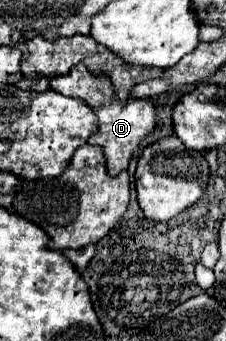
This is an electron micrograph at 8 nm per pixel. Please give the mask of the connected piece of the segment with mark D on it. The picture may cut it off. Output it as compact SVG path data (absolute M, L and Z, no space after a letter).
M84 64L72 66L72 70L64 76L52 78L52 90L72 96L72 98L82 98L92 106L98 114L98 132L92 134L88 140L90 144L98 144L104 148L104 156L108 162L108 174L116 176L122 170L128 168L134 150L140 146L144 138L148 138L154 132L156 126L156 102L150 98L132 98L126 102L120 102L116 98L116 90L112 90L112 82L108 82L108 74L90 74L90 70Z

